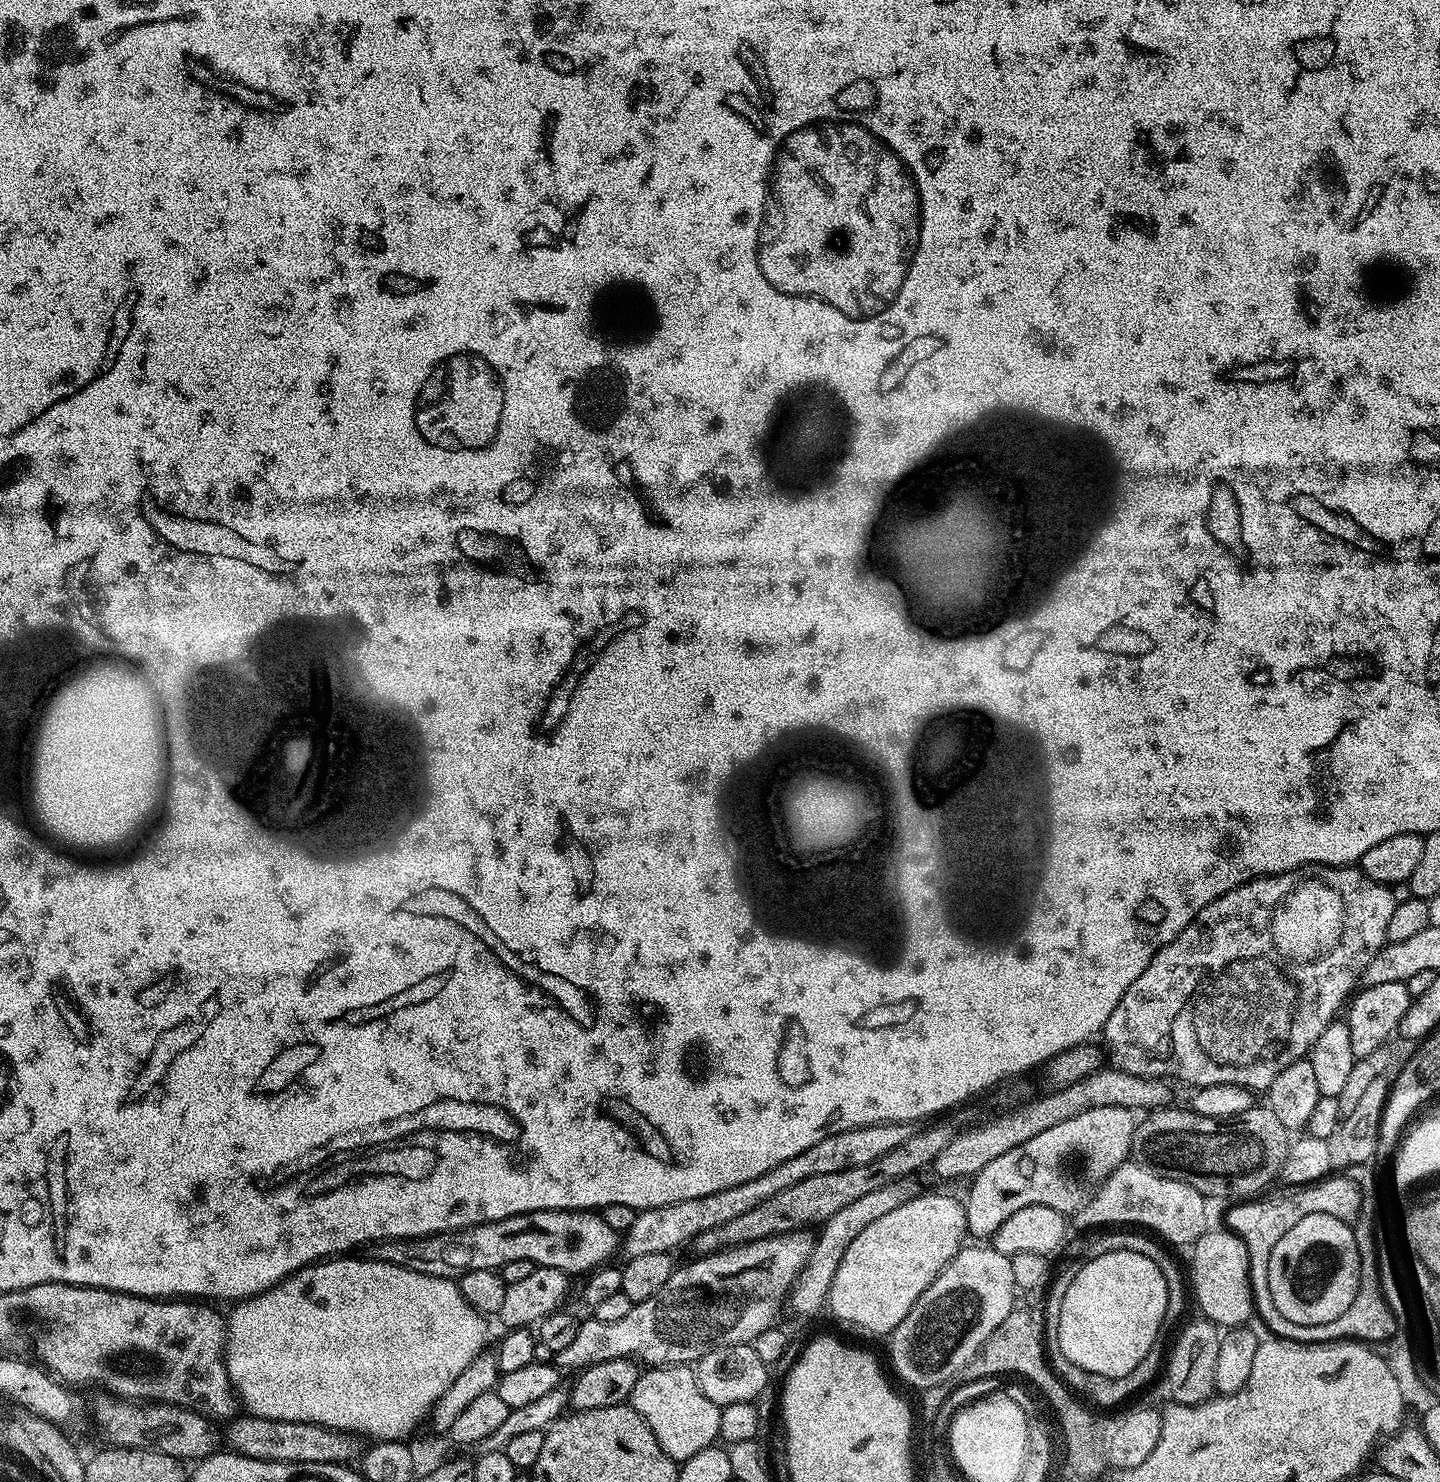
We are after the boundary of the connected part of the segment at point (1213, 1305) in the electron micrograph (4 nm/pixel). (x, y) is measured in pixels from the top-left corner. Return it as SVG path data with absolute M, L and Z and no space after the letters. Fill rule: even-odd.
M1221 1228L1205 1230L1191 1245L1192 1292L1197 1306L1204 1311L1203 1319L1227 1330L1249 1323L1248 1319L1254 1316L1254 1301L1246 1246L1235 1232Z

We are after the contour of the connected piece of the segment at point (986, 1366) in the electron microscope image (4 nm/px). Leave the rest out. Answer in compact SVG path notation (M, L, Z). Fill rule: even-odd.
M1017 1307L1005 1318L1002 1326L998 1326L998 1330L994 1330L994 1334L990 1334L990 1338L986 1338L986 1342L977 1350L974 1358L970 1358L970 1362L959 1365L959 1379L967 1382L984 1380L987 1376L1001 1378L1005 1369L1011 1369L1011 1371L1023 1372L1030 1377L1036 1377L1036 1380L1040 1380L1040 1384L1044 1384L1044 1388L1052 1388L1052 1377L1055 1374L1048 1367L1044 1355L1044 1330L1045 1315L1043 1311L1027 1312L1026 1309Z

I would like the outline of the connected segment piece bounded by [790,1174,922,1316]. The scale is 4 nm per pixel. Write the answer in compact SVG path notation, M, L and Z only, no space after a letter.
M916 1174L902 1176L894 1178L882 1186L874 1186L874 1190L867 1192L863 1198L857 1198L854 1202L849 1202L847 1206L842 1206L842 1210L838 1210L838 1214L832 1215L825 1224L819 1225L812 1254L807 1265L800 1272L799 1279L792 1286L790 1301L792 1300L794 1311L808 1316L811 1312L818 1311L820 1307L822 1309L825 1307L828 1291L834 1282L834 1274L838 1270L838 1262L842 1262L842 1254L846 1254L850 1242L854 1242L854 1238L858 1238L858 1234L862 1234L862 1230L866 1230L866 1226L870 1226L870 1222L883 1218L885 1214L890 1214L890 1210L898 1210L898 1206L906 1206L906 1202L921 1195L922 1188L920 1188L919 1179L921 1177Z

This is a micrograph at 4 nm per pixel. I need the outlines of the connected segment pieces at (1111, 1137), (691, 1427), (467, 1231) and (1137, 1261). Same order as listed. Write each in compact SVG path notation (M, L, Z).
M1098 1106L1098 1110L1086 1110L1082 1114L1074 1114L1059 1126L1050 1126L1050 1130L1042 1130L1042 1134L1030 1138L1030 1142L1022 1142L1022 1146L1014 1146L1014 1150L1002 1154L1002 1158L994 1158L981 1172L971 1177L972 1189L968 1192L968 1200L963 1201L968 1236L984 1236L990 1238L1017 1210L1025 1206L1050 1206L1050 1210L1058 1210L1065 1214L1074 1214L1088 1200L1089 1196L1103 1183L1119 1164L1129 1159L1132 1151L1132 1131L1137 1121L1132 1120L1133 1113L1127 1108L1118 1106Z
M669 1364L641 1371L638 1382L634 1382L630 1403L646 1426L650 1426L658 1446L671 1460L683 1462L686 1458L694 1458L698 1450L706 1450L717 1443L721 1405L710 1402L710 1398L700 1393L691 1367Z
M538 1210L526 1214L514 1214L510 1218L502 1218L485 1224L475 1224L469 1228L459 1228L453 1232L438 1232L433 1236L413 1236L408 1240L378 1240L366 1248L369 1260L386 1262L394 1266L402 1266L410 1270L418 1270L418 1274L430 1274L434 1278L446 1278L459 1281L461 1276L470 1274L470 1270L503 1270L506 1262L529 1260L538 1268L561 1268L569 1274L575 1272L589 1273L591 1270L605 1265L607 1260L618 1250L618 1234L606 1226L596 1210Z
M1116 1252L1116 1256L1088 1258L1080 1269L1072 1272L1072 1279L1074 1280L1072 1288L1067 1288L1064 1299L1064 1316L1060 1316L1058 1322L1058 1343L1064 1344L1066 1358L1074 1366L1078 1366L1090 1374L1098 1374L1106 1378L1122 1378L1126 1374L1130 1374L1134 1370L1134 1366L1138 1366L1138 1362L1142 1362L1142 1358L1146 1358L1150 1348L1158 1344L1160 1335L1156 1330L1156 1324L1160 1324L1160 1312L1164 1312L1164 1280L1160 1280L1160 1272L1156 1272L1156 1268L1152 1268L1152 1264L1148 1264L1148 1260L1144 1260L1144 1256L1132 1256L1132 1252Z

